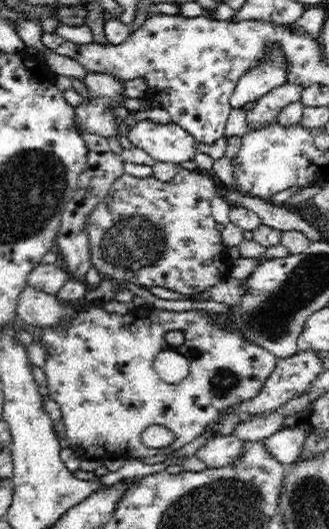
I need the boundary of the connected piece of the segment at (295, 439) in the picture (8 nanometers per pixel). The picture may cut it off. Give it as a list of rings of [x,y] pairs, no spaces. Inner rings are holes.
[[[298,426],[285,427],[264,439],[267,451],[284,465],[295,462],[303,453],[306,432]]]

